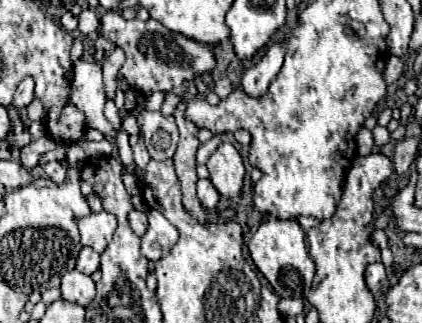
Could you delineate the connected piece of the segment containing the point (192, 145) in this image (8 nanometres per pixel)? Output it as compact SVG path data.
M182 100L178 106L176 106L176 112L174 112L174 120L178 124L178 132L180 132L180 144L178 144L178 150L174 154L174 166L176 166L176 174L178 174L178 180L182 184L182 202L184 202L184 208L196 216L200 222L208 222L208 212L202 208L198 196L196 196L196 162L194 162L194 154L196 154L196 148L200 146L196 134L198 134L198 128L196 124L192 124L188 118L186 118L186 100Z

